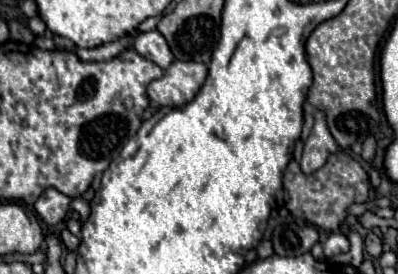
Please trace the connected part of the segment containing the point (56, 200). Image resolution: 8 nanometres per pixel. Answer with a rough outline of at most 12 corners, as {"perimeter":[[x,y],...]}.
{"perimeter":[[46,189],[34,203],[48,225],[60,223],[70,199],[58,189]]}

